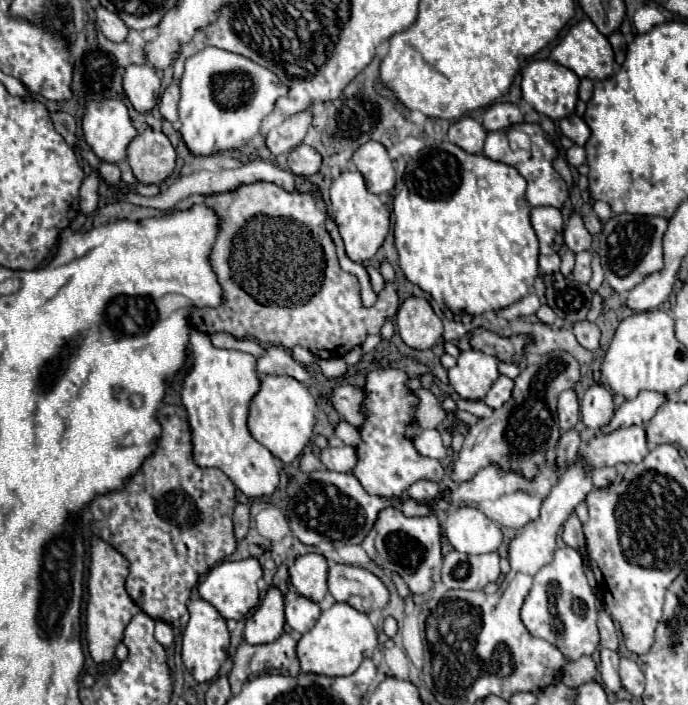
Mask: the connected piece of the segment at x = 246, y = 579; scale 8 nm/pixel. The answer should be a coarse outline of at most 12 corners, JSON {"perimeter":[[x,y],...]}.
{"perimeter":[[255,558],[221,562],[199,584],[225,620],[259,602]]}

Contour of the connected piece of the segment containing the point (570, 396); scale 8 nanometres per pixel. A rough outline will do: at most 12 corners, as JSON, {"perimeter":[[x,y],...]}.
{"perimeter":[[573,390],[559,394],[559,428],[571,430],[579,420]]}

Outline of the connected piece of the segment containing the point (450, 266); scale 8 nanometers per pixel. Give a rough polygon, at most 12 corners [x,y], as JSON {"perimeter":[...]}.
{"perimeter":[[451,142],[407,162],[399,266],[451,312],[531,292],[515,168]]}

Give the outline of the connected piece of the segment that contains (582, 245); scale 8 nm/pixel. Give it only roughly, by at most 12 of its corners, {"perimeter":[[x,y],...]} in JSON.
{"perimeter":[[579,214],[565,226],[563,240],[573,254],[591,248],[591,234]]}

